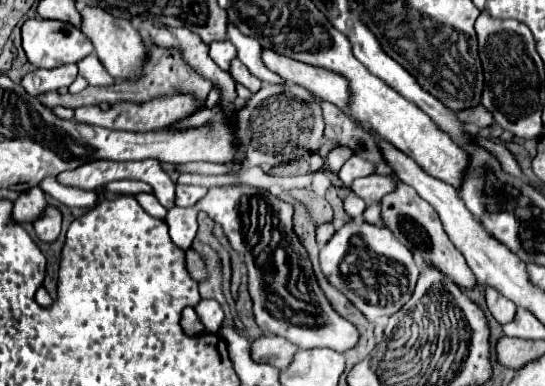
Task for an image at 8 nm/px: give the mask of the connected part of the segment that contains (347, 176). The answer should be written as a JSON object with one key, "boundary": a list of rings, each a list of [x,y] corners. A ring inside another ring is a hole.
{"boundary":[[[352,156],[344,166],[342,170],[338,172],[340,180],[350,186],[350,182],[354,182],[356,178],[362,178],[362,176],[370,176],[374,174],[374,166],[370,166],[370,162],[366,162],[364,158],[358,158],[358,156]]]}

